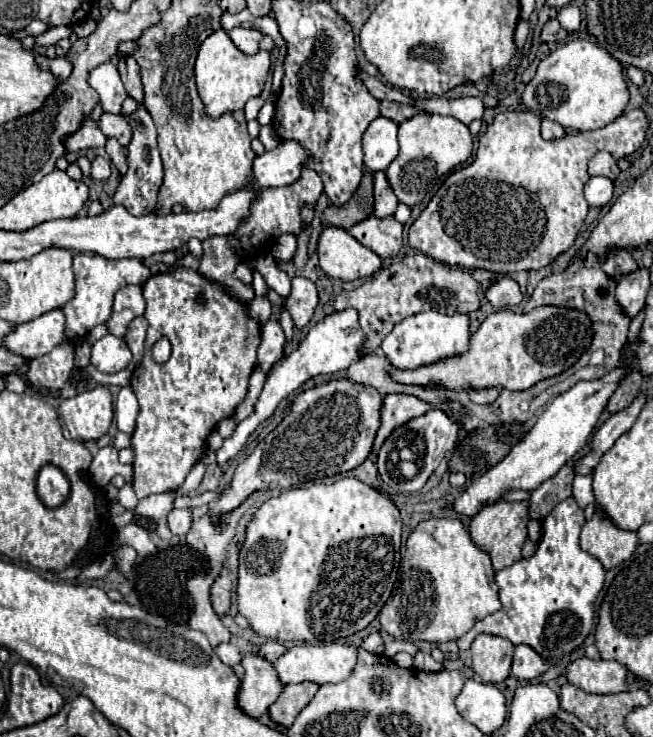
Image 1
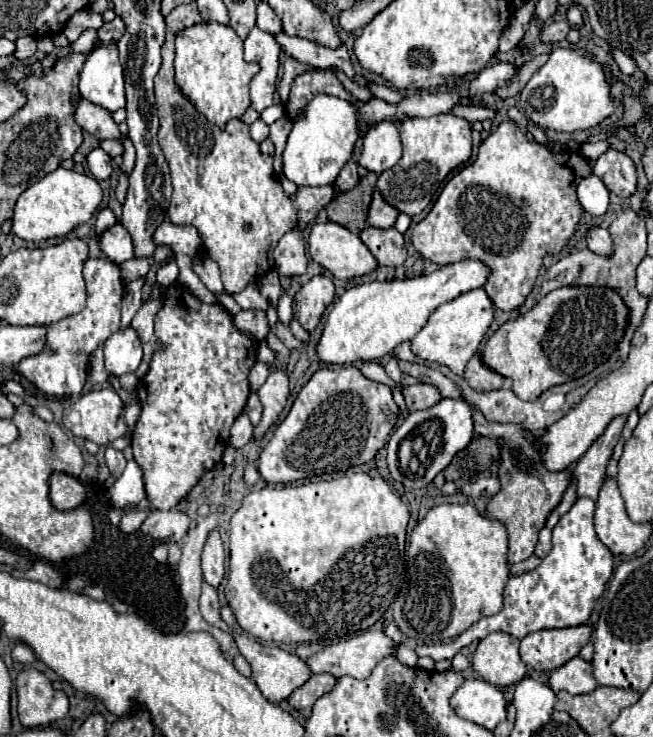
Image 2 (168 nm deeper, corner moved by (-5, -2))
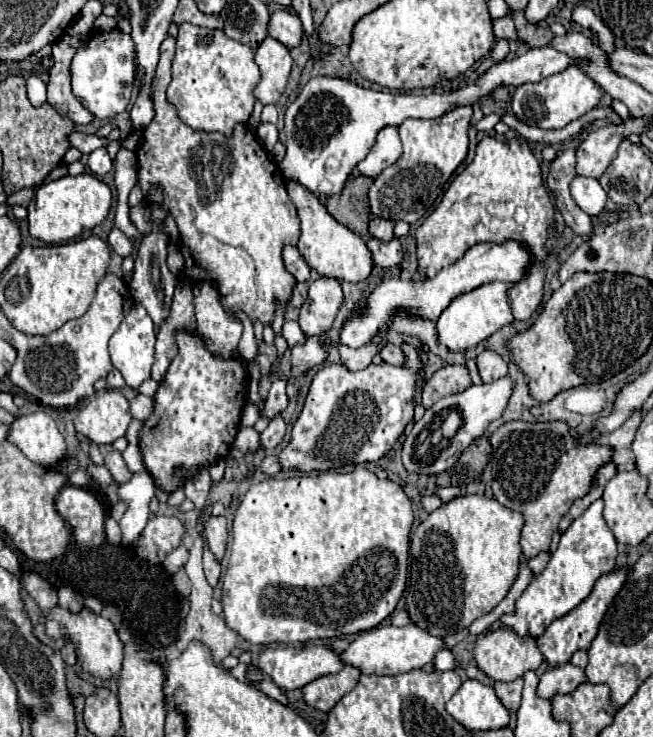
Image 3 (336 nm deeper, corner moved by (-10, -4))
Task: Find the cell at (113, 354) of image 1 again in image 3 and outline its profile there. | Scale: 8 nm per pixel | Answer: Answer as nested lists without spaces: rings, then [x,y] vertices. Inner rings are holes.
[[[136,303],[132,307],[132,311],[124,317],[120,329],[112,335],[110,339],[110,357],[112,357],[112,365],[122,373],[122,377],[126,379],[126,385],[130,387],[140,387],[146,379],[150,379],[150,369],[154,363],[154,343],[156,343],[156,333],[154,333],[154,323],[148,317],[146,309]]]

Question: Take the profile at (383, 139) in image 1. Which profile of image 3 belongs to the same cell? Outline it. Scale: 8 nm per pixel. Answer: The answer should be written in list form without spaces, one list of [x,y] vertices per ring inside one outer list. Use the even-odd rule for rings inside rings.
[[[384,127],[382,131],[378,131],[376,143],[372,145],[370,153],[366,155],[364,161],[358,163],[356,169],[360,171],[360,175],[374,179],[388,165],[396,163],[400,155],[402,155],[402,143],[398,137],[398,129],[396,127]]]

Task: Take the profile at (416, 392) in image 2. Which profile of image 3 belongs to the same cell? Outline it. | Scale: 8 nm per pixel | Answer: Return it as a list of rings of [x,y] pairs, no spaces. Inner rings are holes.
[[[444,365],[442,369],[438,369],[430,381],[426,381],[424,389],[422,389],[422,405],[424,409],[432,407],[438,399],[466,391],[466,387],[470,387],[470,375],[468,375],[468,367],[466,365]]]

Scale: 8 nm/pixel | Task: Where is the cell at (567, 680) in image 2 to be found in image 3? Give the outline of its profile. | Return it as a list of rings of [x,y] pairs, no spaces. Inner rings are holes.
[[[572,663],[548,669],[536,687],[536,693],[542,699],[550,699],[558,693],[572,693],[580,683],[586,681],[586,675],[580,667],[574,667]]]

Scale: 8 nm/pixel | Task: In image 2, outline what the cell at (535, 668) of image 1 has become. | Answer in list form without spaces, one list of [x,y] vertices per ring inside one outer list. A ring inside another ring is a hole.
[[[591,625],[529,633],[521,639],[521,661],[535,671],[553,671],[579,655],[589,639]]]

